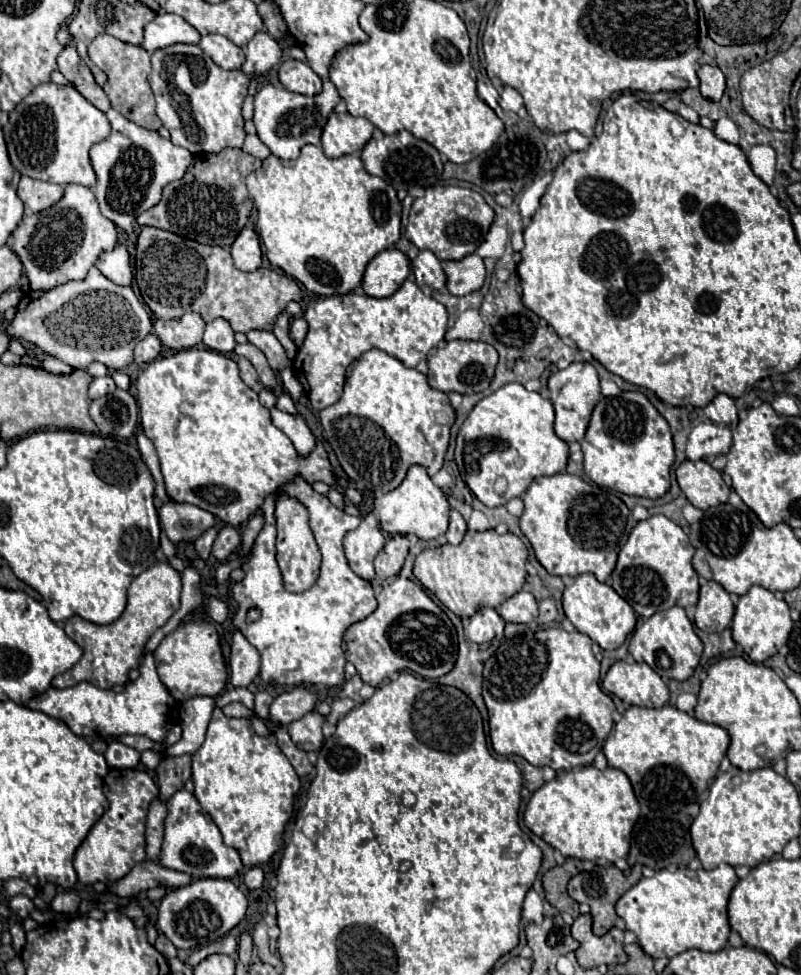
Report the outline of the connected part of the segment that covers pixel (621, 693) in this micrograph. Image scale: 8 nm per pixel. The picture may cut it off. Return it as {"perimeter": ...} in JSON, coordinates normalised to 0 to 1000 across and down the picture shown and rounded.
{"perimeter":[[[768,678],[753,696],[753,707],[783,723],[828,725],[835,719],[830,698],[808,680]]]}

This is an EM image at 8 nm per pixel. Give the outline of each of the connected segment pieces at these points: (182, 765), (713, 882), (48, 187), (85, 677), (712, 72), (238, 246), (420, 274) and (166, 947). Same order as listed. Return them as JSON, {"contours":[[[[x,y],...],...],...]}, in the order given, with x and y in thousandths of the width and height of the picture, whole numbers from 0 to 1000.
{"contours":[[[[238,774],[201,778],[194,789],[194,797],[199,805],[199,817],[203,822],[211,822],[211,817],[218,811],[228,809],[231,801],[238,799]]],[[[900,885],[898,889],[880,893],[863,893],[858,889],[845,891],[825,891],[813,902],[800,902],[795,908],[790,908],[773,924],[770,924],[770,938],[780,943],[783,953],[790,955],[798,961],[798,969],[803,975],[813,982],[843,982],[858,973],[875,973],[875,975],[900,975],[908,969],[913,951],[908,941],[908,924],[920,906],[918,891],[908,885]]],[[[26,182],[24,190],[21,190],[21,200],[24,204],[41,216],[49,218],[54,214],[66,212],[76,202],[79,202],[81,194],[76,190],[66,190],[66,188],[56,188],[56,186],[46,186],[39,182]]],[[[194,577],[181,584],[174,592],[166,594],[159,606],[159,623],[154,631],[136,641],[119,641],[101,633],[89,633],[81,637],[81,649],[104,666],[104,674],[86,688],[71,692],[66,696],[66,705],[81,707],[91,705],[101,698],[116,701],[124,707],[139,707],[141,703],[156,703],[161,698],[161,686],[171,686],[181,668],[181,659],[186,653],[203,643],[211,633],[223,623],[226,610],[226,590],[216,584],[213,577]]],[[[878,67],[870,71],[870,79],[875,81],[875,97],[885,104],[898,104],[905,93],[905,79],[898,69]]],[[[306,233],[293,249],[288,251],[288,262],[293,268],[293,274],[313,280],[326,274],[326,255],[323,255],[323,243],[316,233]]],[[[523,257],[521,264],[513,268],[513,274],[516,274],[516,280],[523,286],[523,290],[528,286],[528,290],[536,296],[543,296],[543,298],[556,296],[558,284],[553,280],[551,268],[541,262],[541,257]]],[[[199,959],[199,967],[194,967],[194,971],[196,971],[208,984],[221,982],[221,973],[216,971],[216,967],[211,967],[211,963],[206,963],[206,959]]]]}

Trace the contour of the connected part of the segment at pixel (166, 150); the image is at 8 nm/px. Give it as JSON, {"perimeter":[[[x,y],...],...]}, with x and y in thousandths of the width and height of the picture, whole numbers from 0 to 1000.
{"perimeter":[[[144,112],[134,114],[134,122],[139,126],[139,138],[114,151],[114,167],[121,177],[116,198],[126,218],[161,241],[171,229],[171,221],[199,208],[203,192],[231,179],[241,165],[241,157],[216,149],[194,134],[169,128]]]}

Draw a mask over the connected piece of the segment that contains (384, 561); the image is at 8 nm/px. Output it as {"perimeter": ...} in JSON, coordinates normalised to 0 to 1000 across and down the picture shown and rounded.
{"perimeter":[[[488,549],[478,561],[478,565],[468,573],[468,586],[476,594],[493,592],[508,571],[511,565],[511,553],[506,549]]]}

